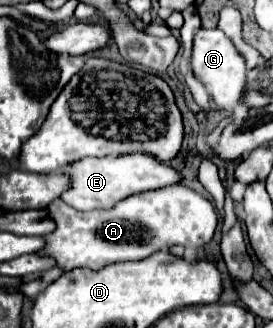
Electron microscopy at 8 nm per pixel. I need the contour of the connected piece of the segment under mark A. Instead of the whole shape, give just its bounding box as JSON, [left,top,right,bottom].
[39,185,219,271]

